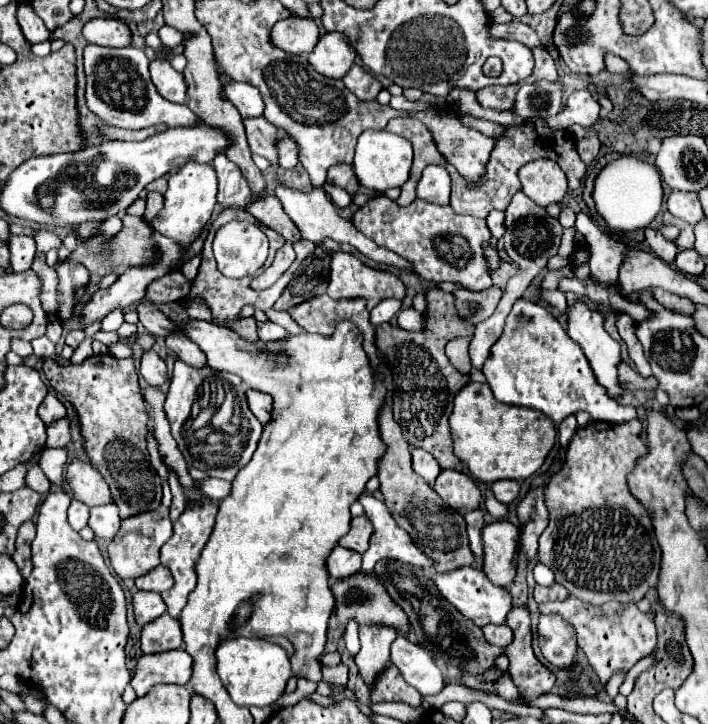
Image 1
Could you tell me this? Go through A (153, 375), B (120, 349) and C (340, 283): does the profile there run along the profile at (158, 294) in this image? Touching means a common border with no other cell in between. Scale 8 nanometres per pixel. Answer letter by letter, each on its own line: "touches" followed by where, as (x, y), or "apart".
A: apart
B: apart
C: apart

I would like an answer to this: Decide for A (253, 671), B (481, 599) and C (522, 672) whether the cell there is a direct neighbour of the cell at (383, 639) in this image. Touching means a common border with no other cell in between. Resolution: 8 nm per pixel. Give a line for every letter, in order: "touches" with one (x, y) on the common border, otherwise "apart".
A: apart
B: apart
C: apart

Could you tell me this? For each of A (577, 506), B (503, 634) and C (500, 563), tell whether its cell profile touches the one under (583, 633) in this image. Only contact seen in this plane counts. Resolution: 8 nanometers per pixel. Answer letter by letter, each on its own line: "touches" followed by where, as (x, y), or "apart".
A: touches (601, 604)
B: apart
C: apart

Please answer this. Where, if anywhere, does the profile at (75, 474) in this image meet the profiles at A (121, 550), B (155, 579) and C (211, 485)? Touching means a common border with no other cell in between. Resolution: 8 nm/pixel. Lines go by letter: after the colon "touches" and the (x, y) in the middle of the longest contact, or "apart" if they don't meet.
A: apart
B: apart
C: apart

